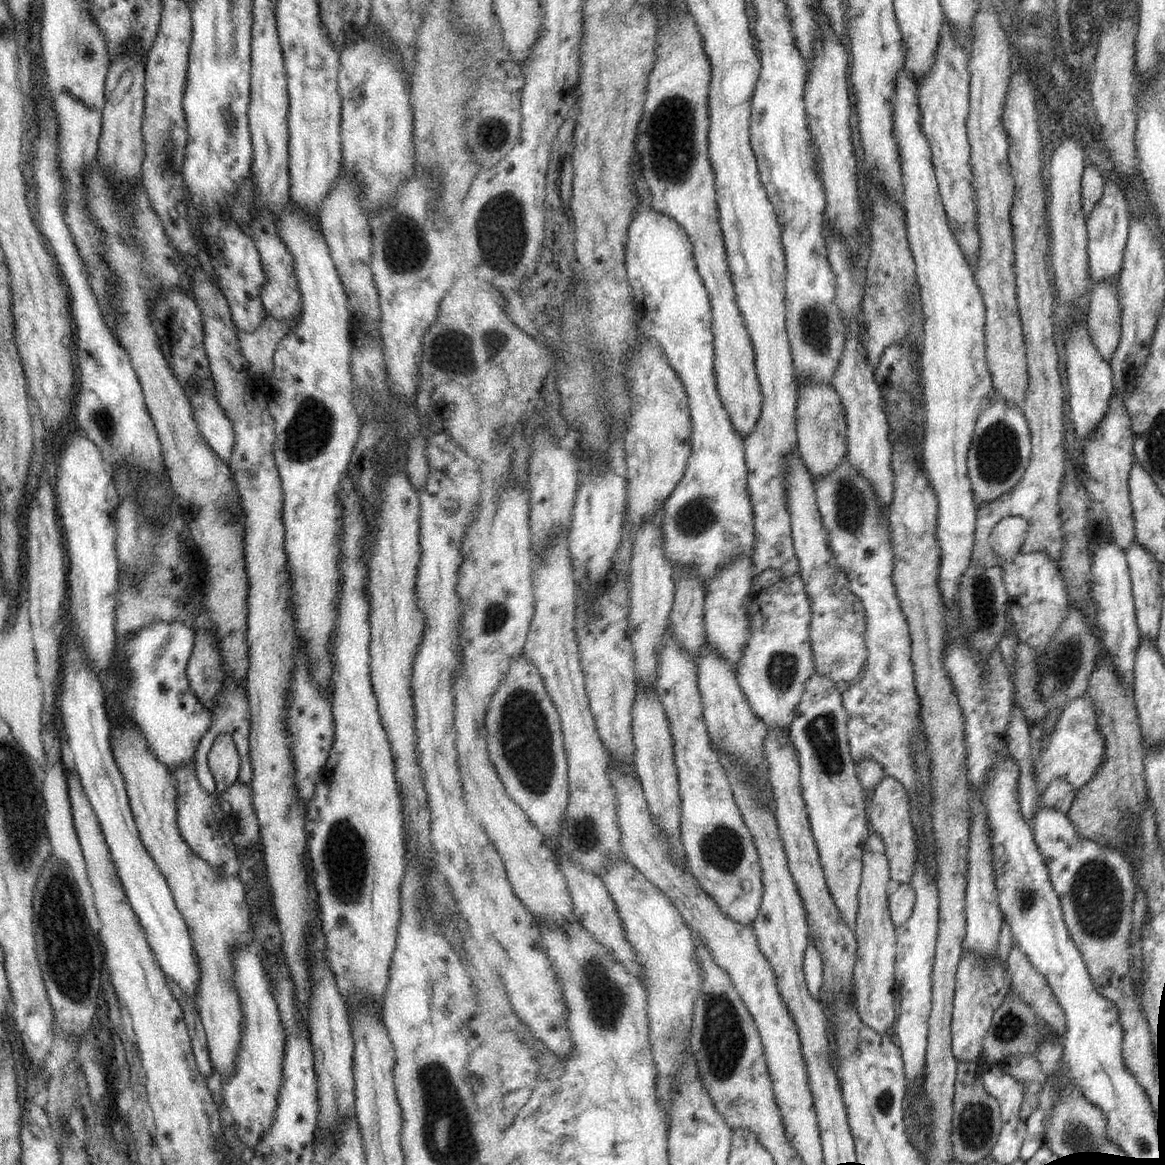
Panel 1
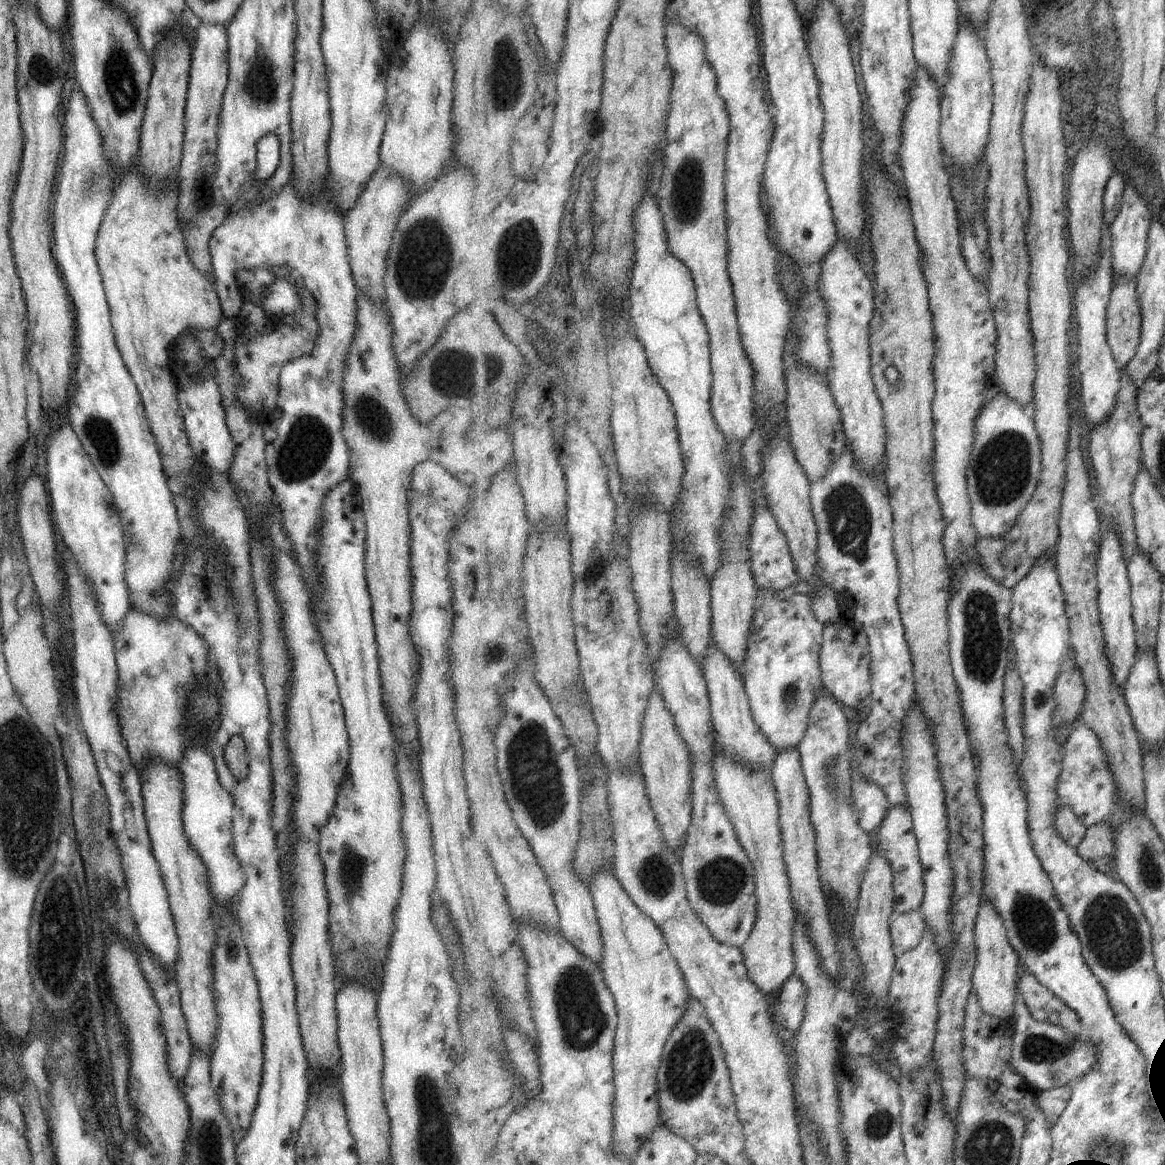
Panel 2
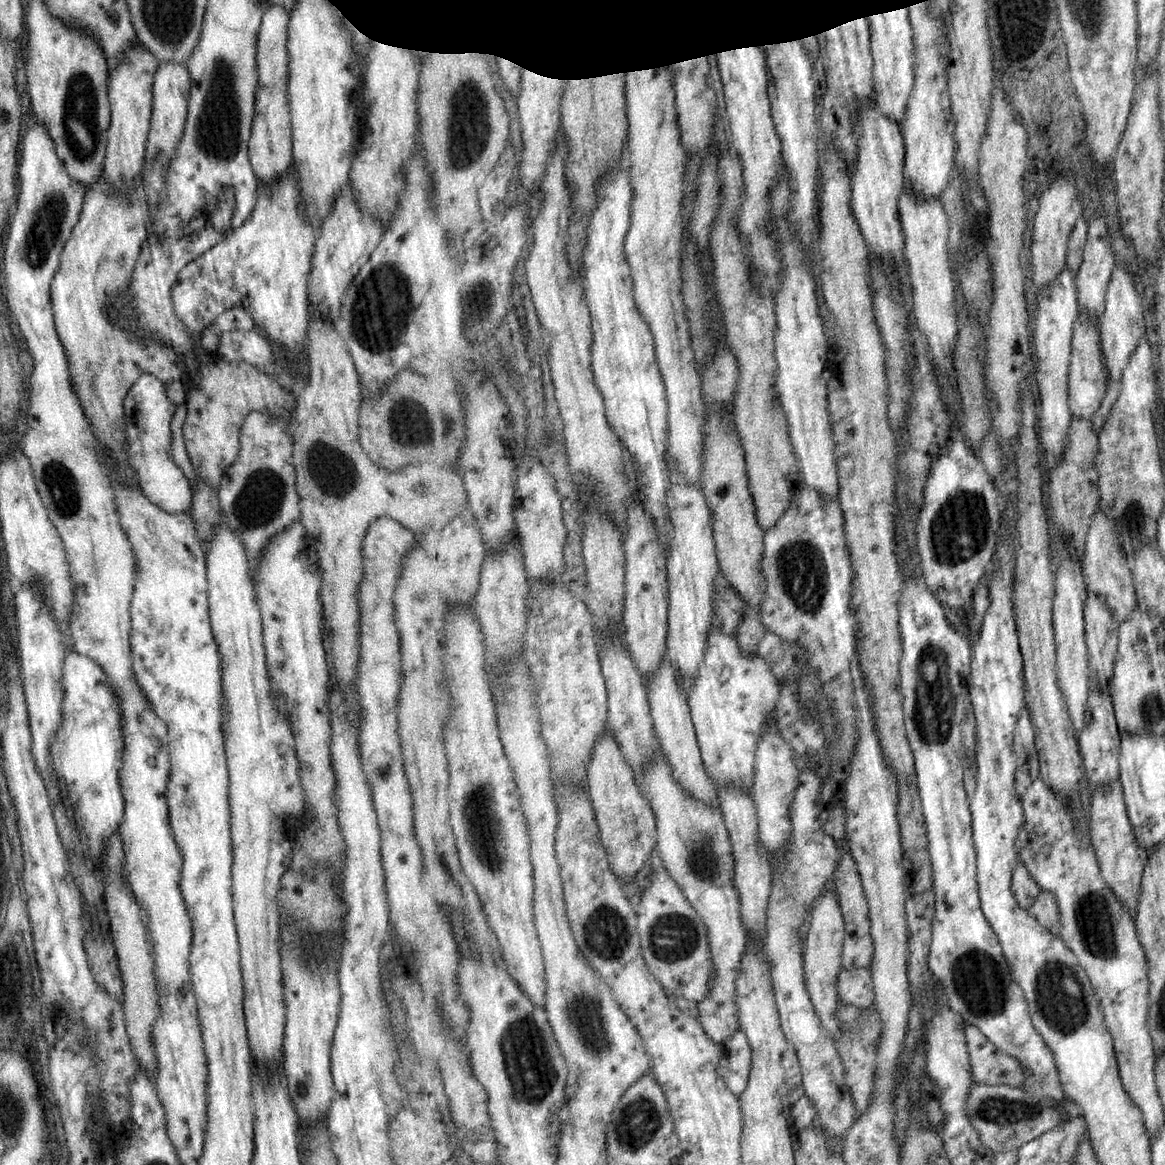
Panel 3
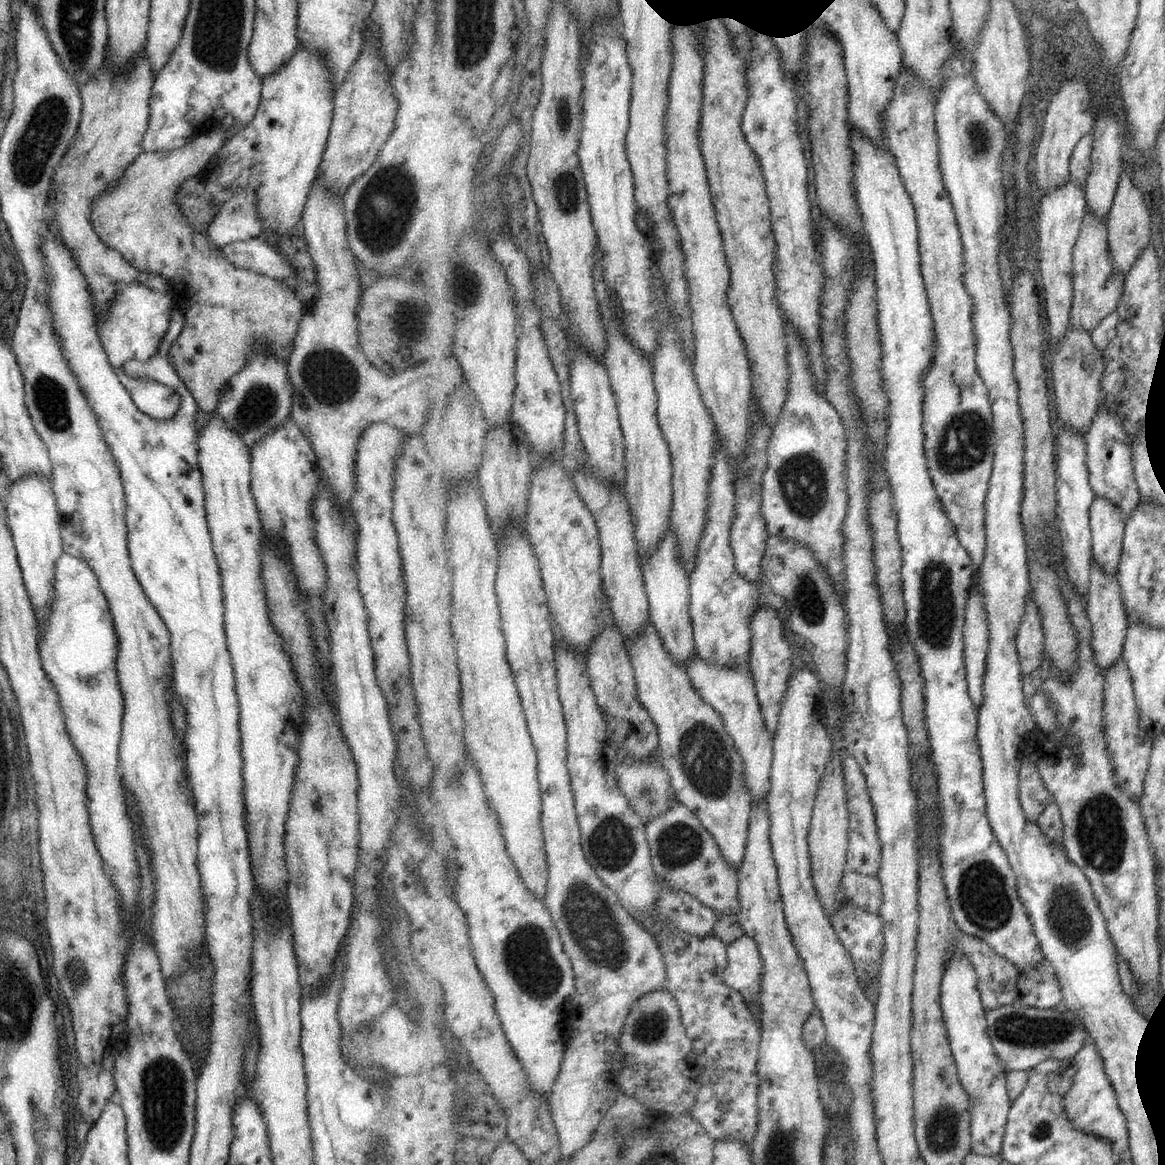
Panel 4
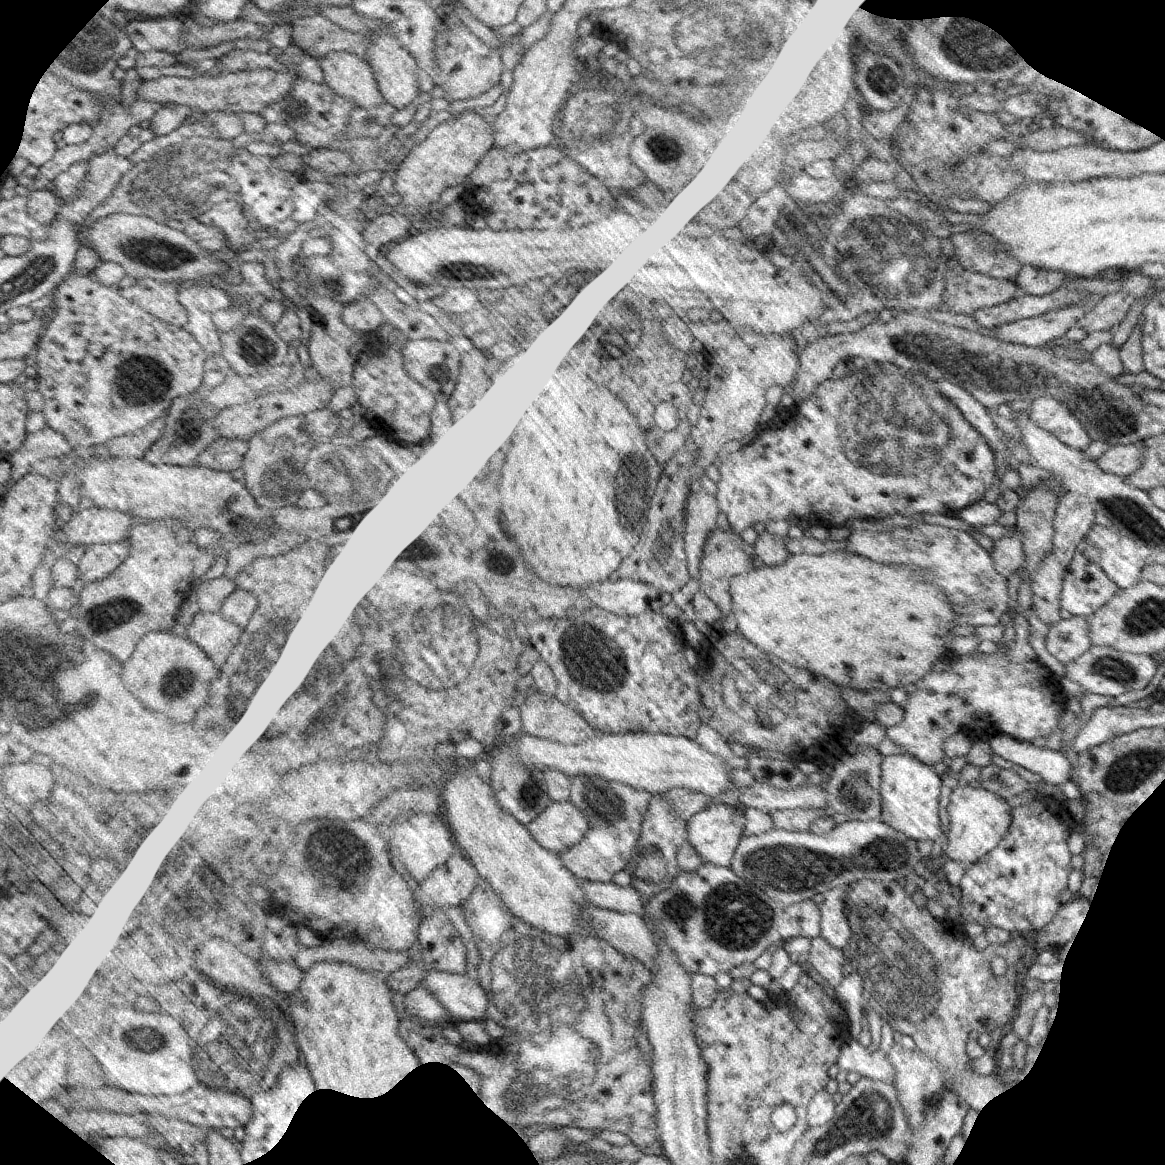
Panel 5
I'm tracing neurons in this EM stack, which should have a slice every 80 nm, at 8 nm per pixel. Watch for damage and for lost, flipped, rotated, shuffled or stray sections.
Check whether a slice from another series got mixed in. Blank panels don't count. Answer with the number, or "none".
5

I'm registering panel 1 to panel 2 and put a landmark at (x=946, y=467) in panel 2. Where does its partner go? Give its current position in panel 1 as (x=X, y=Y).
(x=944, y=451)

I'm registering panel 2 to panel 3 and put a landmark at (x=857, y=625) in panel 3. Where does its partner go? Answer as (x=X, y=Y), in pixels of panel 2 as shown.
(x=903, y=566)

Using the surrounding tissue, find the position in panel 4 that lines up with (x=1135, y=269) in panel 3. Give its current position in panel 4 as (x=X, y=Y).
(x=1138, y=195)

